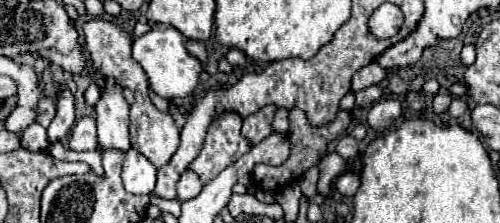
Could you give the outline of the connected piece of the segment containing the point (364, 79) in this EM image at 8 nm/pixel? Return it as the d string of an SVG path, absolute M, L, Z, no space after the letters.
M373 61L371 65L367 65L367 67L363 67L361 71L355 73L355 77L353 77L353 93L359 91L359 89L365 89L369 85L377 85L385 77L387 77L387 69L383 69L377 61Z

